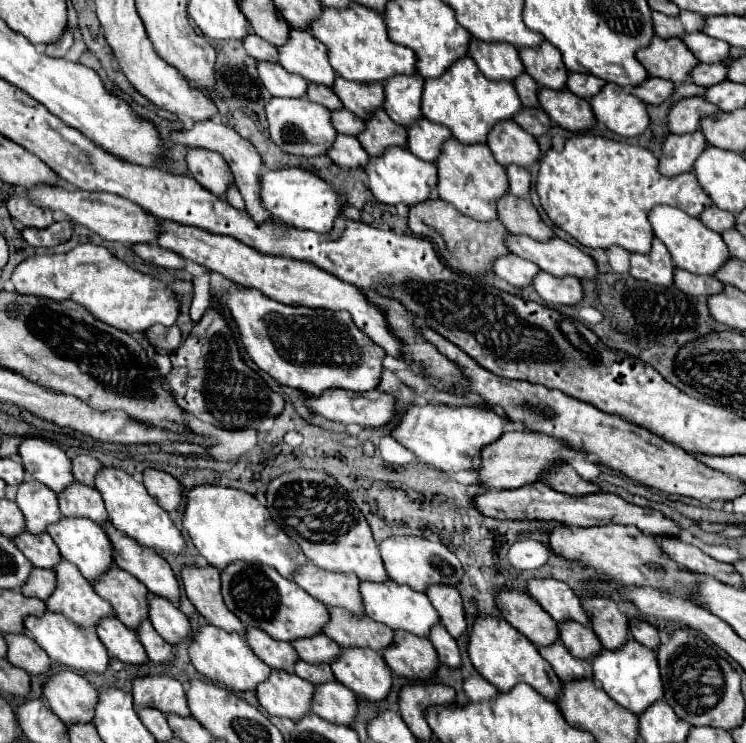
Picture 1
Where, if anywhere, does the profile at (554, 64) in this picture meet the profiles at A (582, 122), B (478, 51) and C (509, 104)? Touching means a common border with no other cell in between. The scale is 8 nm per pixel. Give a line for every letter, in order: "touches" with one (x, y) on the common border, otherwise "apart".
A: touches (551, 88)
B: touches (520, 59)
C: apart

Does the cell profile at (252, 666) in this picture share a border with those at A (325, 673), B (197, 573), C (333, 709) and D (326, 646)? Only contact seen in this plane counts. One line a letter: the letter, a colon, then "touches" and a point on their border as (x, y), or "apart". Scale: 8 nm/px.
A: apart
B: touches (223, 628)
C: apart
D: apart

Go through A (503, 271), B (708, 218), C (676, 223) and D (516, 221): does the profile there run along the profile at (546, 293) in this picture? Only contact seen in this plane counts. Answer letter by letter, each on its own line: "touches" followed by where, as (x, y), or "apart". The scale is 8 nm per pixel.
A: touches (532, 277)
B: apart
C: apart
D: apart

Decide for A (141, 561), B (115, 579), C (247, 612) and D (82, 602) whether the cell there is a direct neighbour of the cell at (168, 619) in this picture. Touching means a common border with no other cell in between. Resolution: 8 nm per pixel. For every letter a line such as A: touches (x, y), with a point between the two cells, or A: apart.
A: touches (164, 597)
B: touches (147, 606)
C: apart
D: apart

